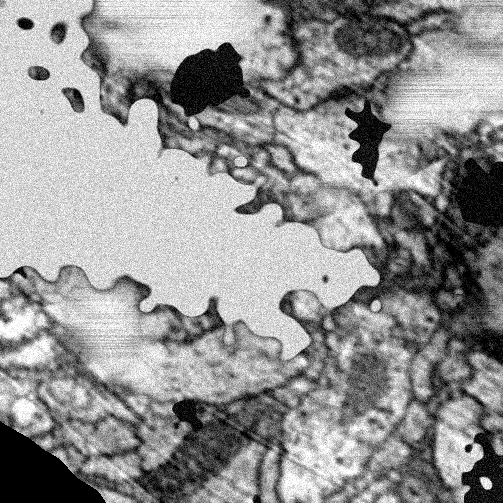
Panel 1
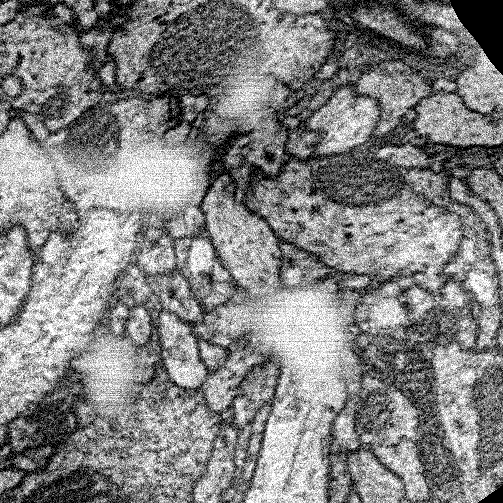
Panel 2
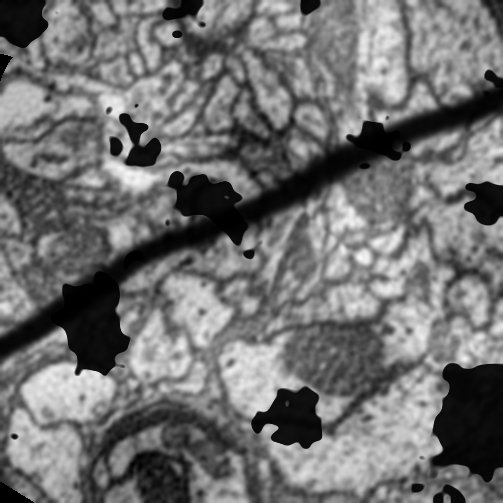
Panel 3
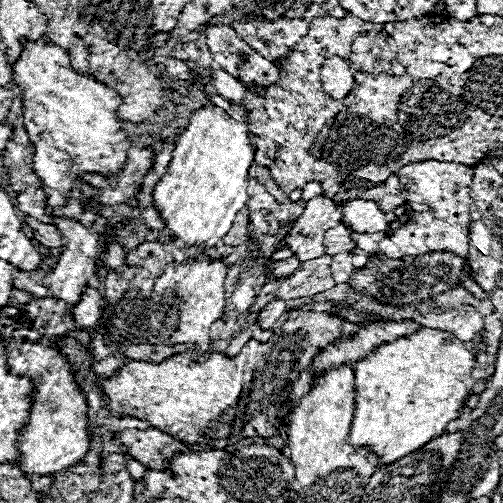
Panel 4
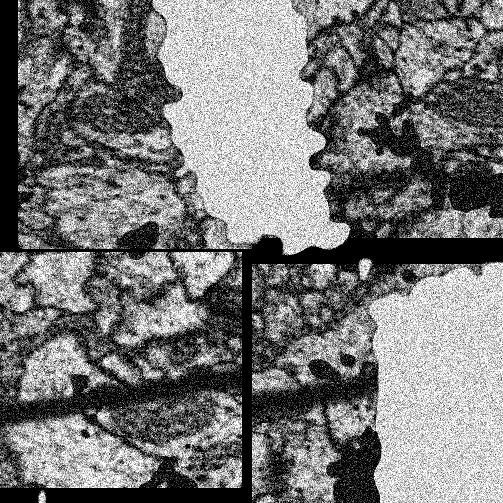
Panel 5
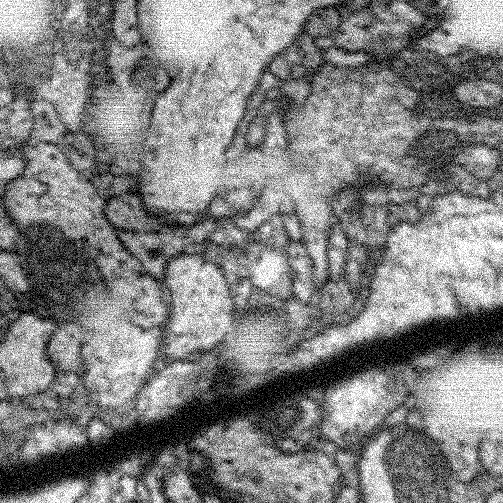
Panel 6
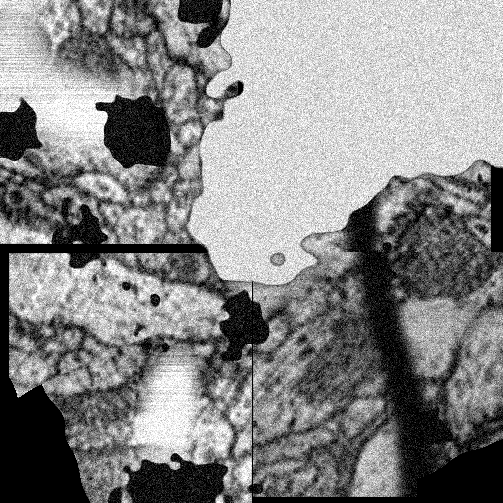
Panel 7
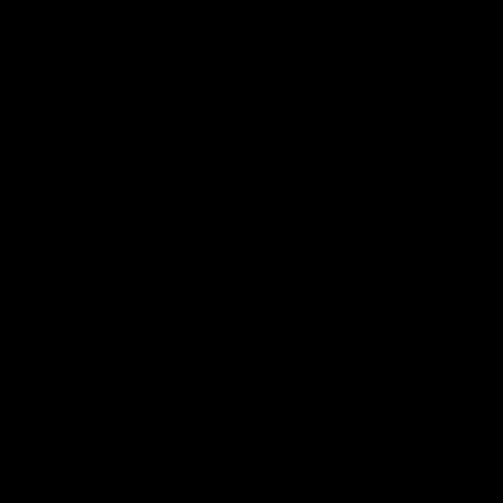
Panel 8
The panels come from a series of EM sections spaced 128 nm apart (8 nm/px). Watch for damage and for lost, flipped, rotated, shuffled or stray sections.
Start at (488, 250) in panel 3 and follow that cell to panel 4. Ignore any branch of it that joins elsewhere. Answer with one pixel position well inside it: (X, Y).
(244, 492)

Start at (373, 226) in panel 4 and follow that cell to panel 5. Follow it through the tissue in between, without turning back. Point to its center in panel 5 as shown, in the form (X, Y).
(322, 273)

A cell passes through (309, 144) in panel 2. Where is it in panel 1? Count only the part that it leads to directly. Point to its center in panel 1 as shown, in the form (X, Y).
(454, 366)

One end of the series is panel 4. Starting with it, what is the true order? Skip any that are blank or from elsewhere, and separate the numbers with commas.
4, 1, 7, 6, 2, 5, 3

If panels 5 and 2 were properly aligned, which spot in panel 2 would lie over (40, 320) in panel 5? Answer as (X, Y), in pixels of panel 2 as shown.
(330, 92)

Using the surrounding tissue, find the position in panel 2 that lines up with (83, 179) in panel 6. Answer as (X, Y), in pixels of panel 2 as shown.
(391, 274)

